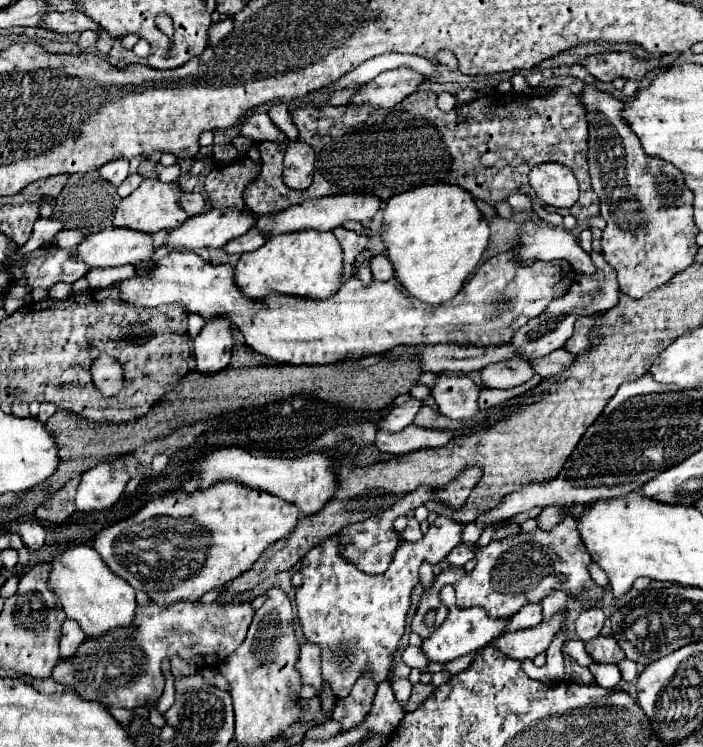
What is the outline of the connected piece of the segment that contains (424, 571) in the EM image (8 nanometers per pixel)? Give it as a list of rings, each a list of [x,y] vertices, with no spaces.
[[[424,562],[419,570],[419,578],[420,582],[422,582],[422,586],[424,586],[424,590],[428,590],[432,584],[434,584],[434,574],[432,570],[432,565]]]

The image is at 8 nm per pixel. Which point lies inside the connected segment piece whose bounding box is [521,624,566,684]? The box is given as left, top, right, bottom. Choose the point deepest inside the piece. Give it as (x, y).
(553, 672)

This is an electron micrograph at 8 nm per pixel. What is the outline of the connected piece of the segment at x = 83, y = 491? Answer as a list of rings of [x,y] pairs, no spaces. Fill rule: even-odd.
[[[124,460],[102,462],[96,468],[88,470],[76,492],[76,510],[78,512],[94,512],[112,508],[118,498],[124,494],[124,488],[130,480]]]

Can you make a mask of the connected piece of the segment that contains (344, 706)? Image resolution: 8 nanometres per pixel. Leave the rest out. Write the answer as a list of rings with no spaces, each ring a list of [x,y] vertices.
[[[362,676],[362,680],[354,684],[350,696],[346,696],[346,700],[338,700],[334,708],[334,718],[344,726],[344,730],[358,726],[366,718],[366,714],[370,712],[374,694],[376,694],[374,680],[370,680],[370,676]]]

